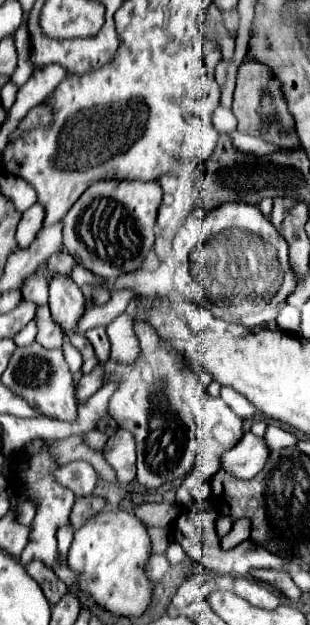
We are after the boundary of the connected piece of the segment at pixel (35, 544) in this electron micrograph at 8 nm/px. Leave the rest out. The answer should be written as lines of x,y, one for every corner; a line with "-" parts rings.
42,447
40,453
36,455
30,455
30,457
22,457
22,461
18,463
16,467
16,481
22,483
22,487
28,491
28,497
34,499
38,503
38,511
36,511
36,517
34,517
34,523
32,523
32,533
30,533
30,543
26,545
26,549
22,551
20,555
20,565
28,565
30,561
38,559
42,561
46,567
50,567
68,587
76,587
78,583
78,577
80,573
78,571
72,571
68,567
68,563
60,563
60,555
58,555
58,547
56,547
56,529
60,525
64,525
70,517
70,509
74,505
74,493
62,485
58,485
54,479
52,479
52,471
56,469
50,453
46,451
46,447

